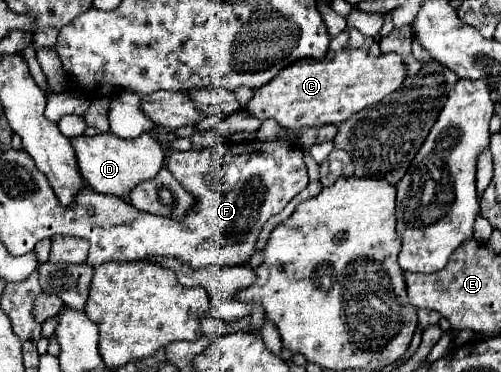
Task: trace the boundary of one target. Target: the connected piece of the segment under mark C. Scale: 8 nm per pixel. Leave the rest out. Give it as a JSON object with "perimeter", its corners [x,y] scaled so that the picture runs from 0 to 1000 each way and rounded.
{"perimeter":[[[691,73],[675,99],[667,99],[655,148],[643,164],[607,159],[607,164],[591,164],[587,175],[575,175],[539,223],[507,245],[507,261],[491,282],[491,298],[515,320],[547,320],[571,347],[643,341],[655,331],[679,336],[699,309],[739,288],[743,277],[762,272],[770,255],[790,245],[806,212],[810,212],[810,169],[802,153],[794,153],[794,142],[762,142],[747,99],[731,99],[715,78]]]}

